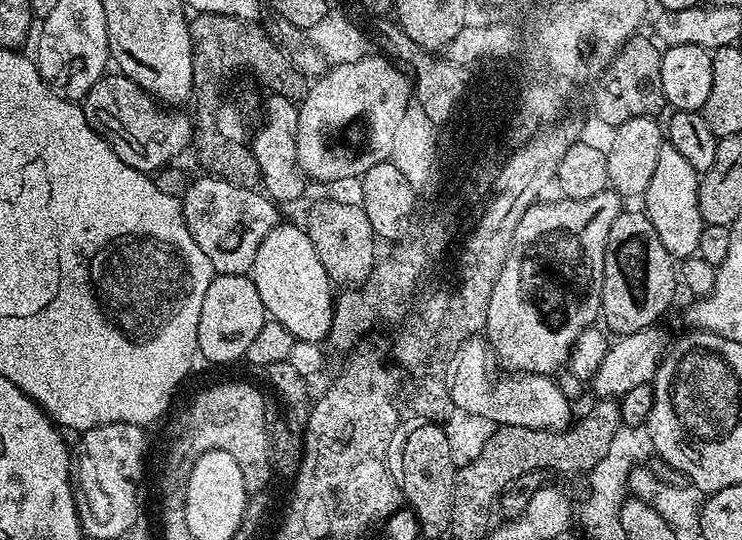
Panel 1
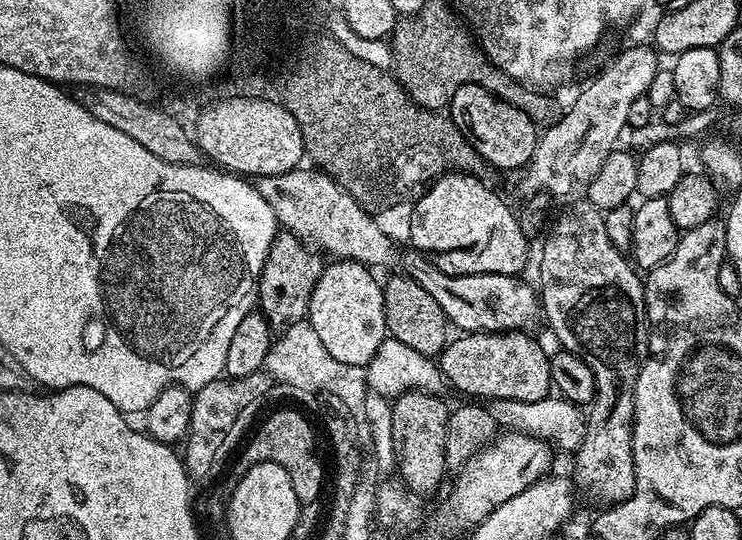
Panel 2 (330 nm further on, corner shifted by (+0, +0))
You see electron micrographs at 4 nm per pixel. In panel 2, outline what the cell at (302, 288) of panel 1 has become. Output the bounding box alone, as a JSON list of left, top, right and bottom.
[307,259,388,366]

